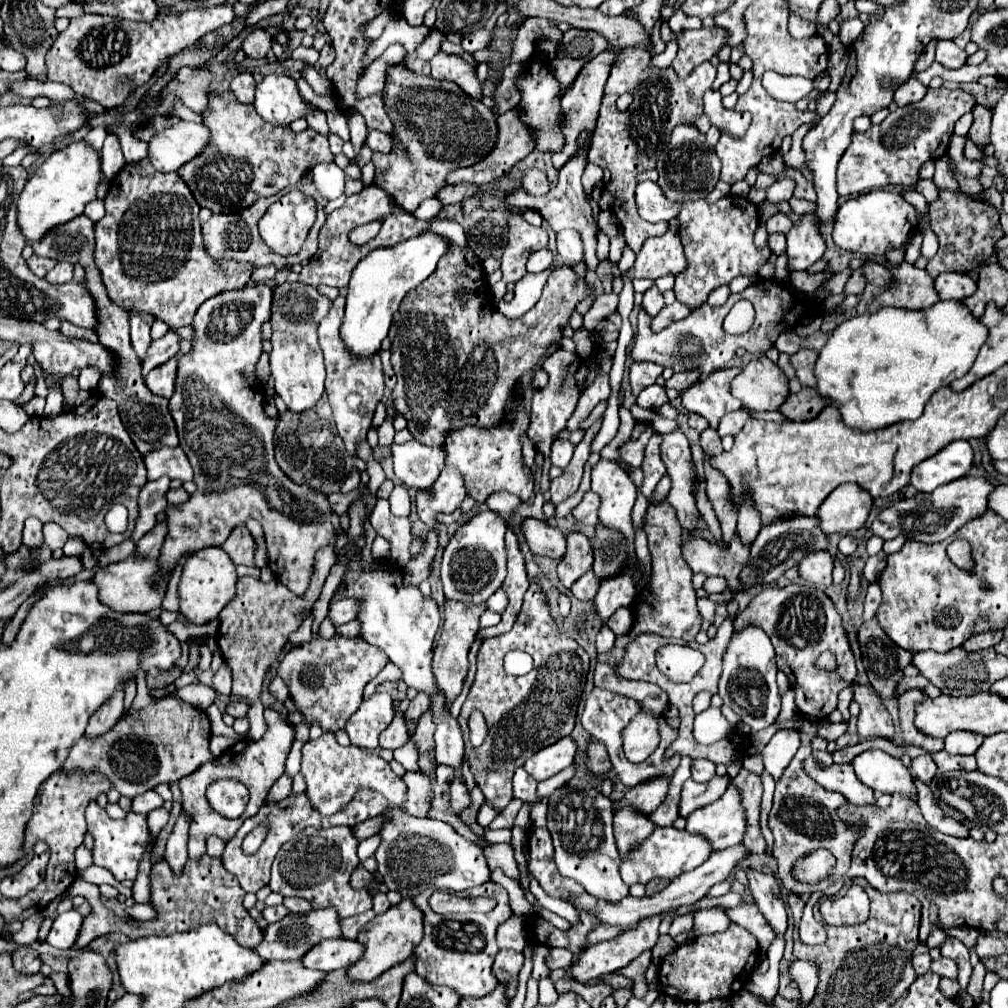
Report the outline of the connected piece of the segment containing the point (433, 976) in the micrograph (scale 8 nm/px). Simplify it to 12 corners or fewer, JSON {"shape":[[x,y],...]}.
{"shape":[[430,891],[414,897],[426,915],[416,973],[462,997],[498,985],[492,963],[496,927],[510,915],[496,909],[438,915]]}

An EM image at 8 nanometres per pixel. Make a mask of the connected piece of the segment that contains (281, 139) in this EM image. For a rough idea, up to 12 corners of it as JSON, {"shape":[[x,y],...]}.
{"shape":[[210,95],[212,141],[182,165],[200,207],[234,213],[334,155],[314,129]]}

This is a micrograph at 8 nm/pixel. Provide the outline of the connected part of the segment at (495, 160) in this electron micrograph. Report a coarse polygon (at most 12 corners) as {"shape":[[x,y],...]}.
{"shape":[[518,107],[498,117],[490,155],[448,185],[496,181],[534,151]]}

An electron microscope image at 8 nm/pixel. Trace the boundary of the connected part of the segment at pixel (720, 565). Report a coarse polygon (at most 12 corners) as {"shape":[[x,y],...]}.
{"shape":[[734,533],[728,549],[686,537],[682,555],[694,573],[724,577],[734,593],[750,545]]}

